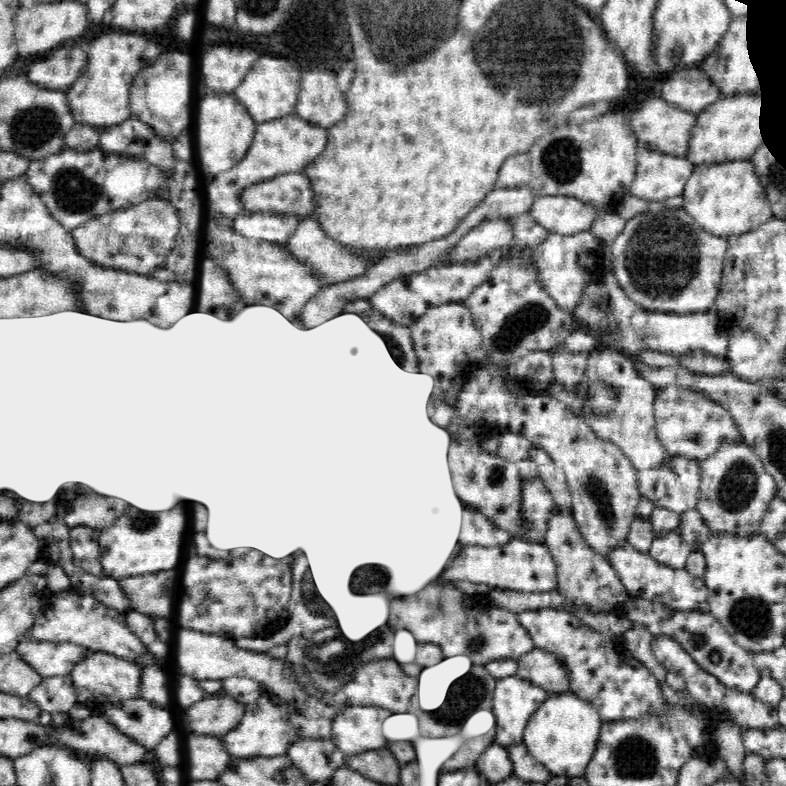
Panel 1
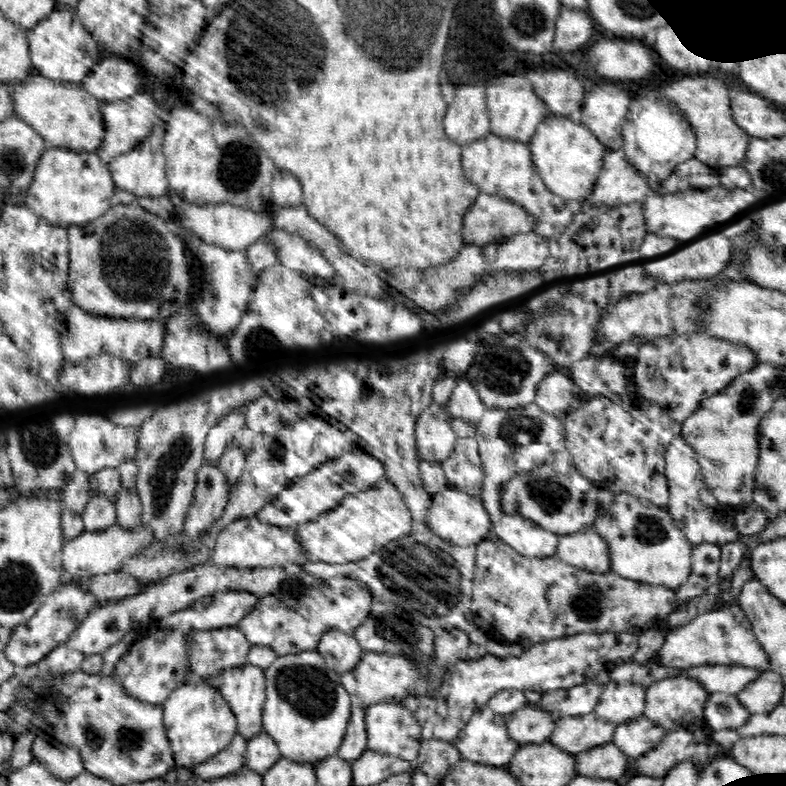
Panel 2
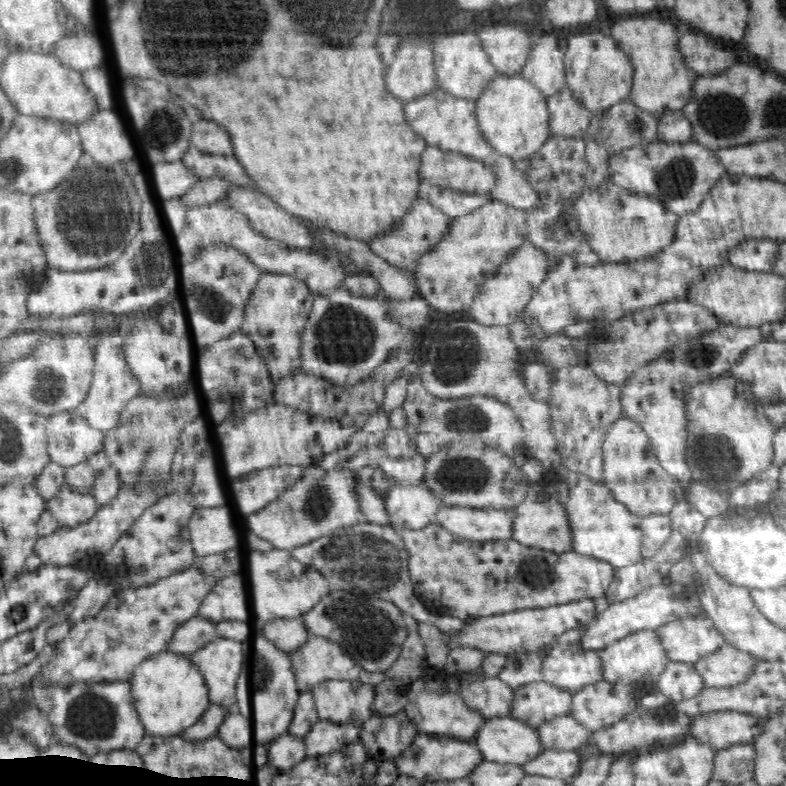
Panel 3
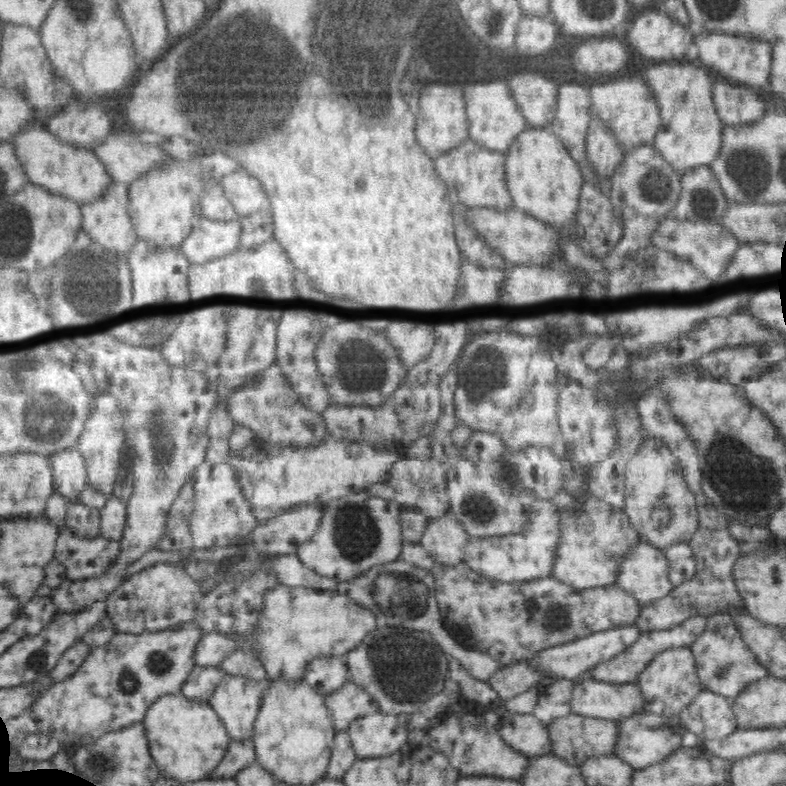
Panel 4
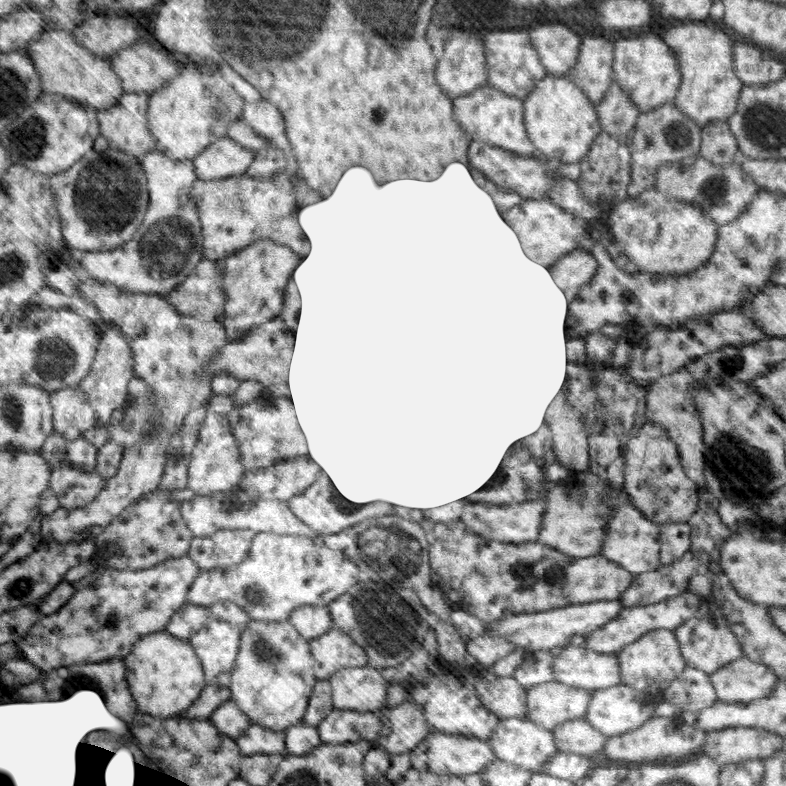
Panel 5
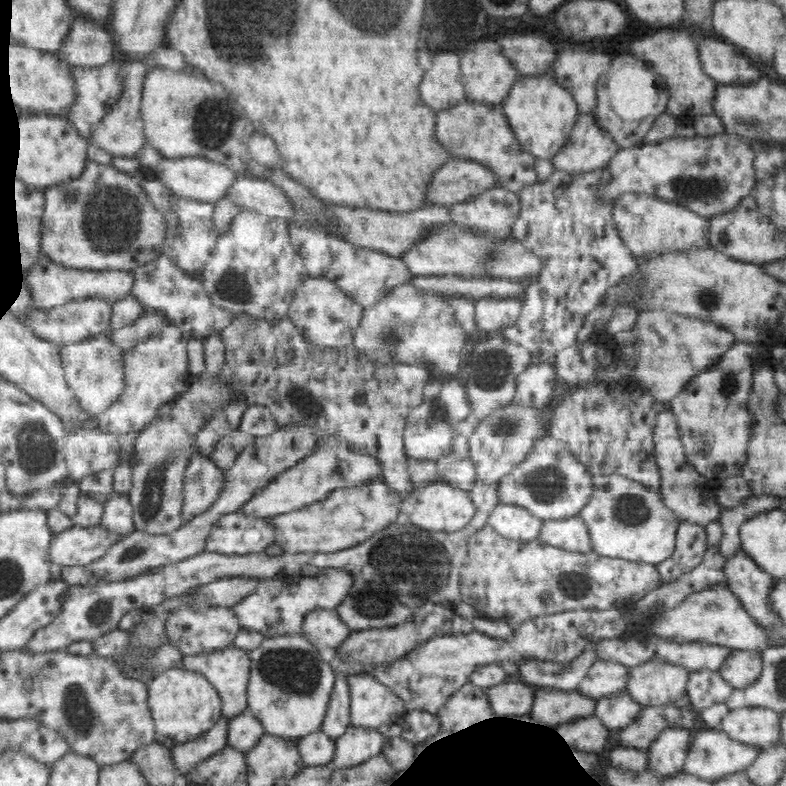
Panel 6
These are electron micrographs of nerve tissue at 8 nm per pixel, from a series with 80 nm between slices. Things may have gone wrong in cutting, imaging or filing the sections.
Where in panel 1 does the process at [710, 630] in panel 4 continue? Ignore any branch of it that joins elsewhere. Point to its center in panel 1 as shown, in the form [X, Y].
[56, 660]

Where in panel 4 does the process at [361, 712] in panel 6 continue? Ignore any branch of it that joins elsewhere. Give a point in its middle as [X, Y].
[378, 735]

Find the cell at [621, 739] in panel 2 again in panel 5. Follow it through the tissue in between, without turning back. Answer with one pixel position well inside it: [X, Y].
[619, 711]

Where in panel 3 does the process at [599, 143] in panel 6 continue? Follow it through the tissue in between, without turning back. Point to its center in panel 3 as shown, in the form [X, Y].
[567, 118]

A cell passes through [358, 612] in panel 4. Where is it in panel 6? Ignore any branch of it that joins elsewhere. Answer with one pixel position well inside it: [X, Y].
[280, 606]

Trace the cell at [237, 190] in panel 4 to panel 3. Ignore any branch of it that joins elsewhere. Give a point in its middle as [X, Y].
[210, 138]

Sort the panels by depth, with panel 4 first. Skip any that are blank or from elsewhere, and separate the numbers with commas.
4, 5, 3, 1, 2, 6

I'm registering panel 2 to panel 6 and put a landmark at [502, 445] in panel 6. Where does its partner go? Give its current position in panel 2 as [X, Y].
[512, 453]

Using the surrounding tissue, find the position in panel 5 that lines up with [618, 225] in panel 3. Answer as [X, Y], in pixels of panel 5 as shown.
[655, 233]

